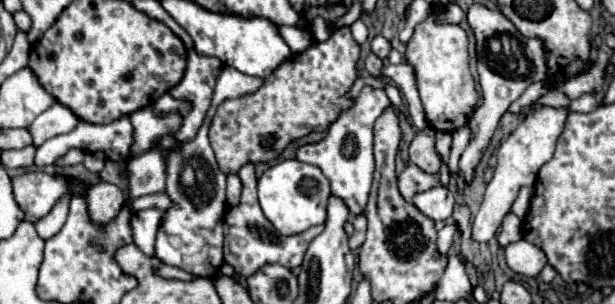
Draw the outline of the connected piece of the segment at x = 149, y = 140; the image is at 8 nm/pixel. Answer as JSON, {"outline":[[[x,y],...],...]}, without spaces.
{"outline":[[[153,104],[145,106],[131,116],[131,124],[135,128],[135,144],[131,148],[133,156],[145,154],[163,134],[167,132],[177,132],[181,126],[181,114],[171,112],[171,114],[157,114],[153,112]]]}

